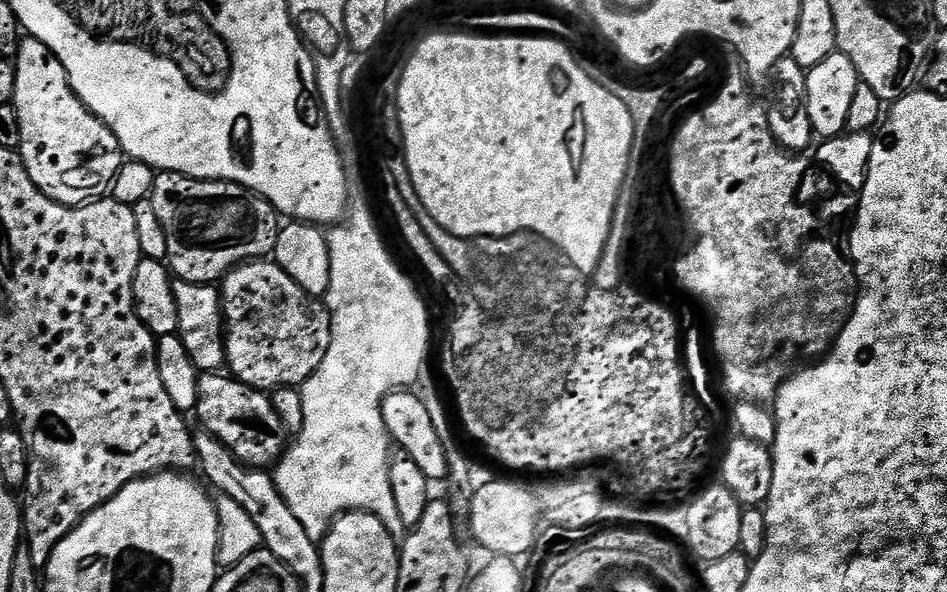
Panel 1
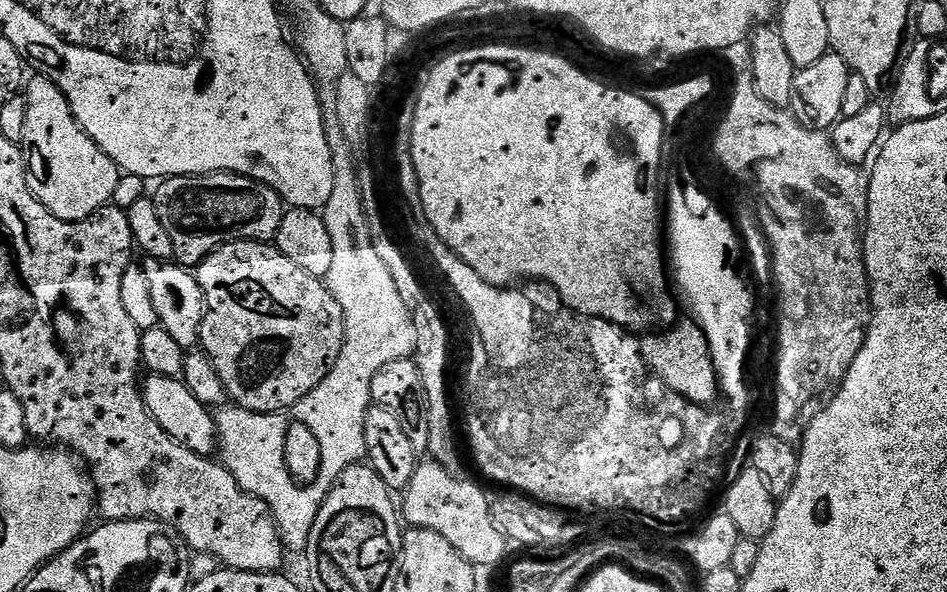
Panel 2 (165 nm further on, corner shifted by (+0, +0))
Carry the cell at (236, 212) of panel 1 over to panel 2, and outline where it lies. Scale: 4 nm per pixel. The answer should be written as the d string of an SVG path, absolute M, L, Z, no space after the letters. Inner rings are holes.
M212 172L208 176L170 176L160 186L154 193L158 218L162 218L162 226L166 226L170 233L170 242L174 242L175 263L190 269L201 264L215 248L232 240L275 241L278 226L282 226L286 211L284 201L270 186L251 180L248 176L238 176L235 172Z

